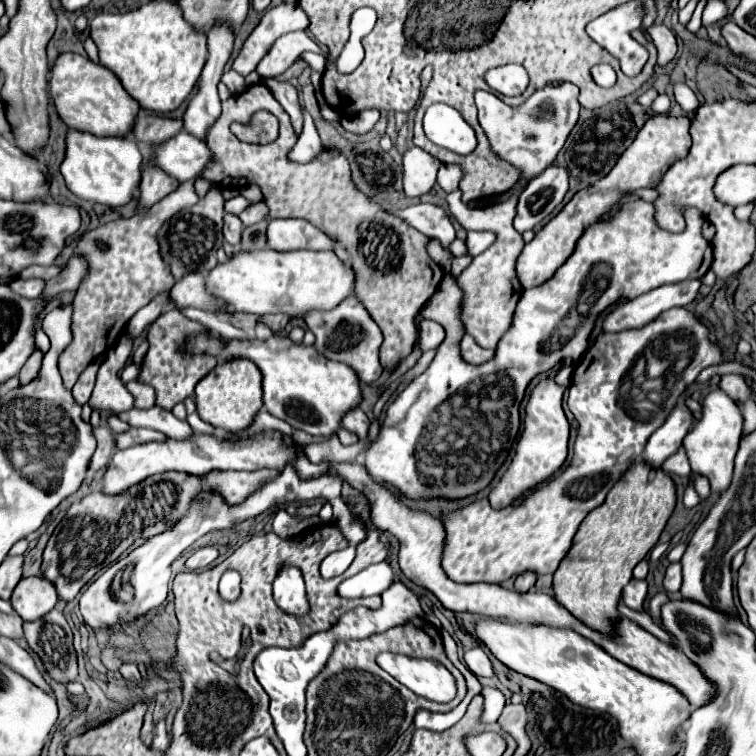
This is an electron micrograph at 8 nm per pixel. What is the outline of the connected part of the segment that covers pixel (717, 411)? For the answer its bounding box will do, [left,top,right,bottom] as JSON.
[684,390,742,496]

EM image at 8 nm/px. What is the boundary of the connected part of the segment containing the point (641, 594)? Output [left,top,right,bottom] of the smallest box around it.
[622,580,646,612]

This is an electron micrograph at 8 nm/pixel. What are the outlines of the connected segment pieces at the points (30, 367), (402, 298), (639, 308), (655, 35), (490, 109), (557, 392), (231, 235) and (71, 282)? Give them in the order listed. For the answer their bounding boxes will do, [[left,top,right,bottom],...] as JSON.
[[18,346,44,384],[202,84,444,370],[604,280,700,332],[646,24,678,66],[476,82,578,184],[488,378,570,508],[224,214,242,246],[40,258,88,304]]

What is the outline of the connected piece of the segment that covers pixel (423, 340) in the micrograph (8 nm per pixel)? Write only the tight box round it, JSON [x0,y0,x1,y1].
[420,320,444,352]

